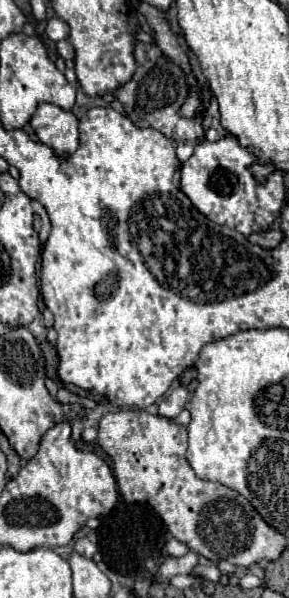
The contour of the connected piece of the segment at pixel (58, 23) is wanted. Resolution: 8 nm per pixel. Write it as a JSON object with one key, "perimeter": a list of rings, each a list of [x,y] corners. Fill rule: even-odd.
{"perimeter":[[[52,17],[52,19],[48,19],[48,23],[46,23],[46,35],[48,35],[52,41],[66,39],[66,37],[68,37],[68,25],[66,25],[62,19]]]}

